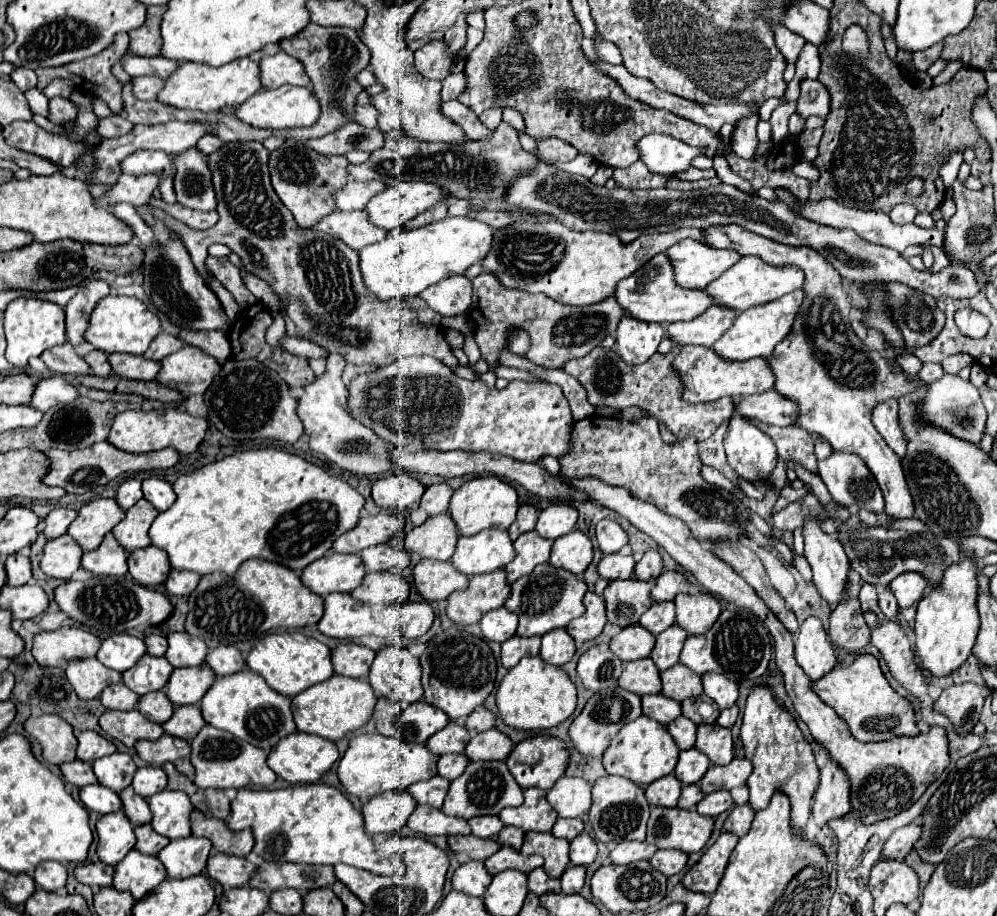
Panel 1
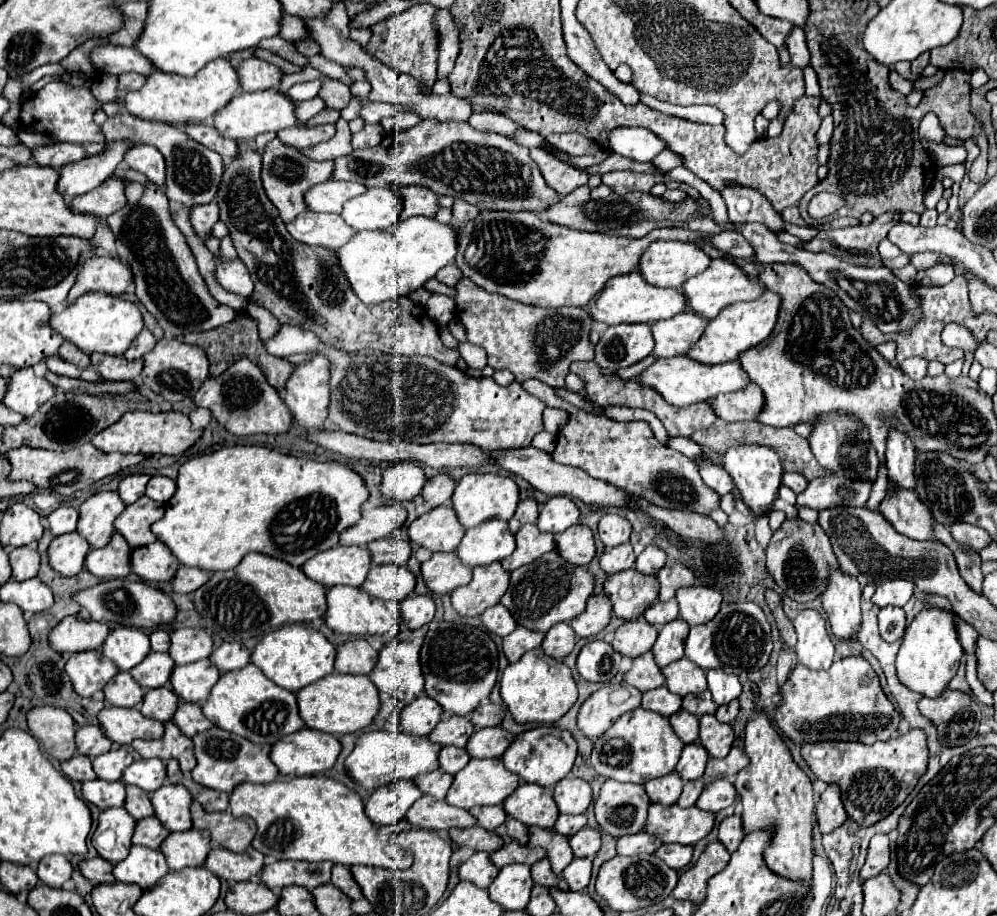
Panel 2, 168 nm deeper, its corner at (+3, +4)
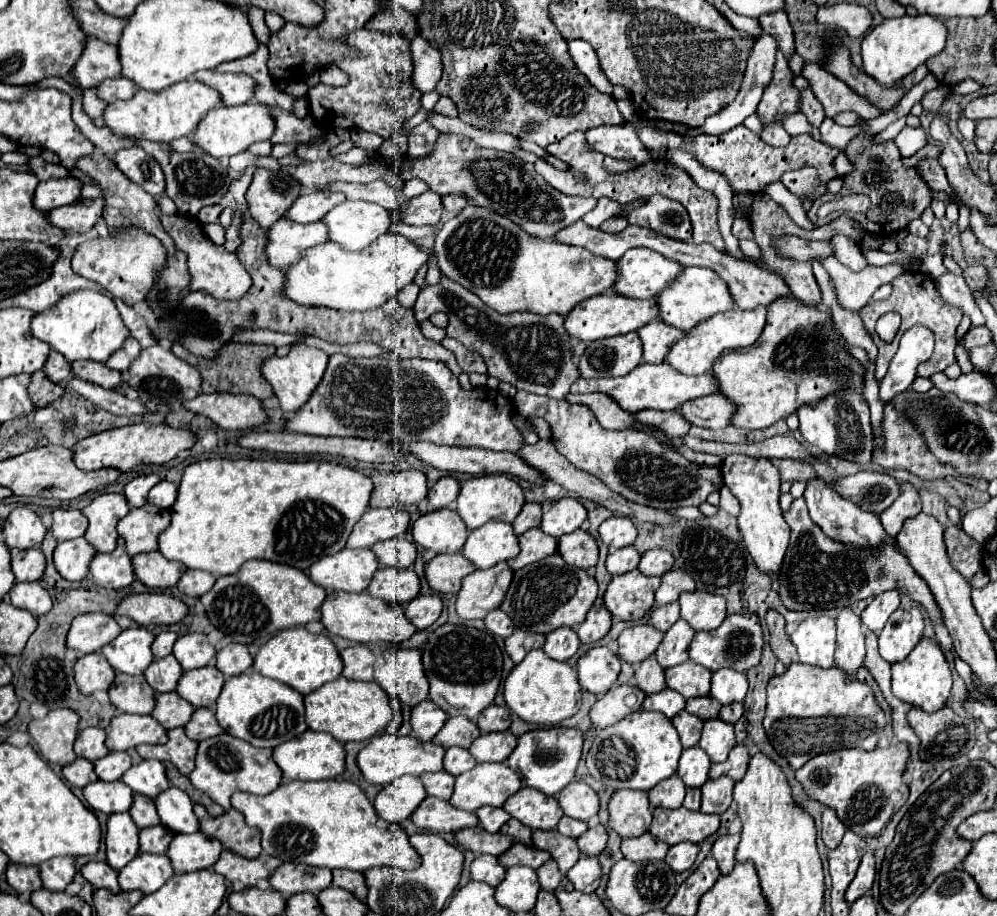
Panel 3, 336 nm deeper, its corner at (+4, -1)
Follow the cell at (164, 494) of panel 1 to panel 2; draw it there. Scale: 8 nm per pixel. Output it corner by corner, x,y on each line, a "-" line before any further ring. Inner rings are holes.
152,476
146,488
146,496
160,504
166,504
174,496
174,492
176,492
176,482
166,476

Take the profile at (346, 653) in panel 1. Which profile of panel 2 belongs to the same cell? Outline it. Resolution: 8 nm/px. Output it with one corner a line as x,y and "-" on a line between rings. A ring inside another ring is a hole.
350,640
338,648
336,672
340,674
370,674
378,662
378,652
366,640

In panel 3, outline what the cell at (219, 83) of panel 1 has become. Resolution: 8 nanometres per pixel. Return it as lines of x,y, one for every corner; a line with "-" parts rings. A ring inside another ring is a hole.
185,79
177,85
171,85
169,89
161,89
157,93
149,93
145,89
139,89
133,99
129,101
115,101
105,109
105,125
113,129
117,135
133,137
133,139
151,139
151,141
165,141
171,143
173,139
191,135
201,117
221,105
221,95
217,89
203,85
197,79

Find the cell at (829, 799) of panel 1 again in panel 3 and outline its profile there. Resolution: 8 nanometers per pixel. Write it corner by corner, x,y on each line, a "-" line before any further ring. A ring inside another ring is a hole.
825,807
825,811
823,811
823,829
821,829
821,837
823,837
825,845
829,849
835,849
837,843
843,839
843,833
845,833
845,825
835,815
835,809

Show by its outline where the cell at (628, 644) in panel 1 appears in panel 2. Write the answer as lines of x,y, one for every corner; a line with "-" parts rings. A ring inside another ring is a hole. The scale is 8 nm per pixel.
638,618
634,622
624,622
612,640
612,646
622,656
638,658
644,652
648,652
658,638
658,628
650,626
644,618

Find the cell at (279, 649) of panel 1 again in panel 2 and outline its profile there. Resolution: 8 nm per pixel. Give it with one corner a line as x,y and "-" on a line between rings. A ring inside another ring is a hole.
288,624
288,626
282,626
278,630
266,634
256,644
256,650
252,654
252,664
256,664
270,680
274,680
278,686
282,686
290,692
298,692
304,686
332,674
334,660
336,660
336,650
326,640
326,636
318,630
306,628
302,624

